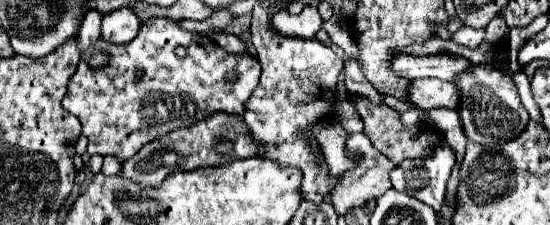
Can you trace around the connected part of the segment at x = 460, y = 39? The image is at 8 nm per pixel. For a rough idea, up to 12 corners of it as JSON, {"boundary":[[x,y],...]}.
{"boundary":[[461,27],[451,35],[457,45],[475,49],[485,31]]}

